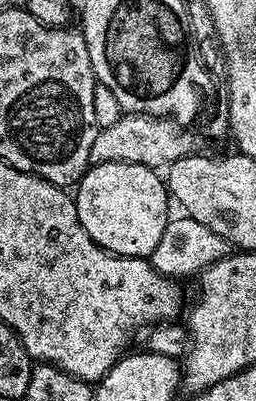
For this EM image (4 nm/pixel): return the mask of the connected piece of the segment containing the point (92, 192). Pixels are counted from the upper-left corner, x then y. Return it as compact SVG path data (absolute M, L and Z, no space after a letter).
M110 162L94 164L84 172L73 190L81 228L103 250L130 258L150 259L169 221L169 191L154 169L141 164Z

